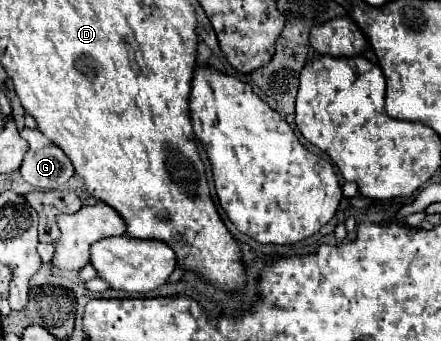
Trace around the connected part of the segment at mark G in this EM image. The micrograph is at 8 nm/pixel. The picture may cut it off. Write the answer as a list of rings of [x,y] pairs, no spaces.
[[[23,129],[21,137],[29,143],[29,151],[19,167],[21,177],[41,191],[53,191],[61,187],[73,175],[69,157],[53,145],[39,129]]]

